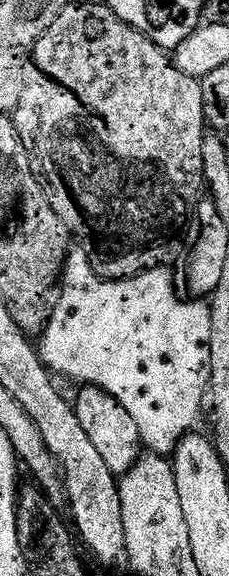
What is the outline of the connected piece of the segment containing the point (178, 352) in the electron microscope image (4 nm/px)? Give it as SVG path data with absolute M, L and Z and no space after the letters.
M78 244L72 245L68 251L67 261L64 264L64 274L61 278L61 287L57 306L54 308L53 318L47 323L46 330L39 338L37 351L48 369L56 375L63 374L67 378L77 381L77 384L104 389L110 396L117 398L119 405L123 406L137 422L140 441L154 455L172 455L180 441L188 435L204 407L204 394L207 393L209 374L209 341L212 330L211 309L208 303L201 300L181 300L177 294L175 284L172 280L173 271L170 267L154 268L125 280L103 280L88 262L88 255L83 247Z

